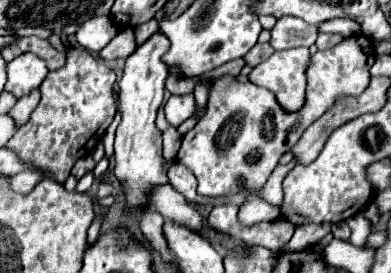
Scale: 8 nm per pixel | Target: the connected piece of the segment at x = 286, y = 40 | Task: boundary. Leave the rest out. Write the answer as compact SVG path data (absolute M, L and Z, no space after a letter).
M283 16L281 20L277 20L275 28L271 30L269 44L275 50L289 50L297 46L309 48L311 44L315 44L317 34L319 34L319 26L305 24L303 20L297 20L293 16Z

